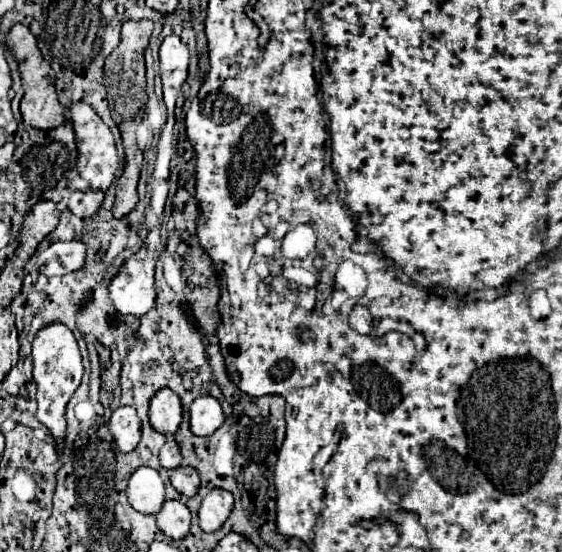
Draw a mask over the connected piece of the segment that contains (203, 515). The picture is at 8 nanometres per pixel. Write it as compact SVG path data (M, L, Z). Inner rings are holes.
M213 489L201 503L199 527L205 533L215 533L229 517L233 509L233 495L225 489Z

